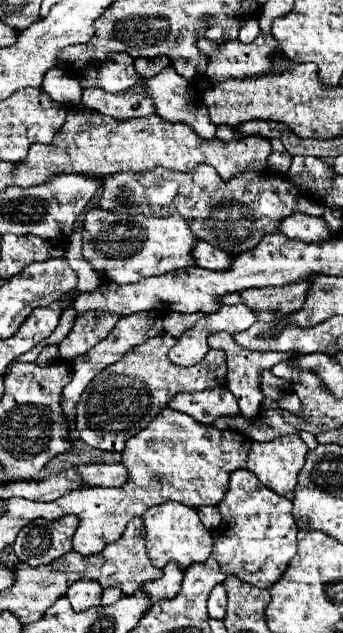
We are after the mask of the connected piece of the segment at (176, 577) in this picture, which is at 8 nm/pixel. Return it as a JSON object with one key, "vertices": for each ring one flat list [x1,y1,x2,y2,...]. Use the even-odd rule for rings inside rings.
{"vertices":[[168,563,164,567,164,575,156,581,150,581,150,583,144,583,140,589,150,597,150,605,152,607,154,603,162,601,162,599,172,599,180,593,180,587,182,587,182,571,178,571,178,567,174,567,174,563]]}

